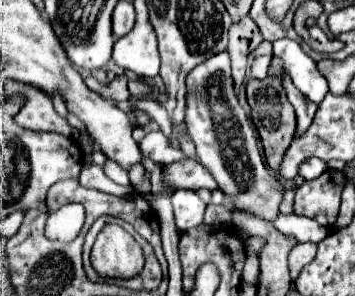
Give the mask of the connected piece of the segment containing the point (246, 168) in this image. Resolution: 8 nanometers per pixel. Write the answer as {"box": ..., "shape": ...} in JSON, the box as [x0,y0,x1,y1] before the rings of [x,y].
{"box":[186,52,284,220],"shape":[[[228,52],[214,54],[208,62],[196,66],[186,78],[186,128],[196,144],[198,160],[216,178],[218,188],[236,198],[236,208],[254,212],[264,220],[274,220],[284,188],[280,180],[264,166],[258,150],[258,134],[254,122],[248,118],[238,102],[234,80],[230,74]]]}

